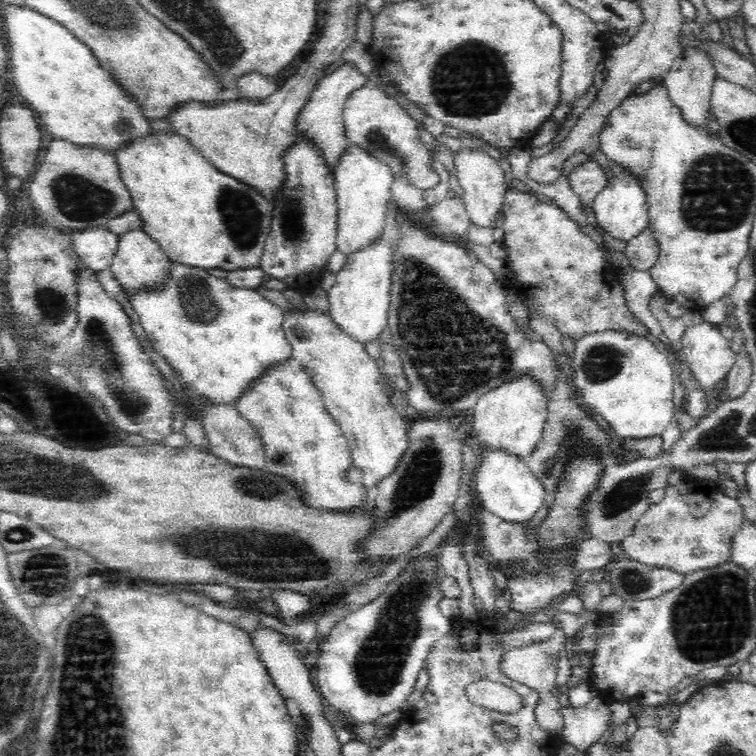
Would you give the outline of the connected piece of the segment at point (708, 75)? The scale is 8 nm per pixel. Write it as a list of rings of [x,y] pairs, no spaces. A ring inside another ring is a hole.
[[[698,49],[683,50],[683,54],[670,66],[669,72],[663,78],[663,86],[676,106],[680,107],[684,120],[692,128],[704,128],[710,116],[711,94],[714,82],[718,78],[712,59]]]

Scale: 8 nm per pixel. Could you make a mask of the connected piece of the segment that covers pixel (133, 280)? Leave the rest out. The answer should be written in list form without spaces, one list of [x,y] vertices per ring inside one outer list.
[[[142,229],[119,234],[118,238],[119,242],[111,260],[110,270],[124,288],[125,293],[128,294],[128,300],[138,290],[142,290],[142,288],[152,292],[152,290],[158,290],[160,286],[164,286],[171,277],[169,271],[171,269],[171,260],[160,248],[160,245]]]

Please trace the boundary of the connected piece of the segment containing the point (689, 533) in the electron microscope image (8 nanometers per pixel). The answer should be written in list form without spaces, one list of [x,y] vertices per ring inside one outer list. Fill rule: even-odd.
[[[685,475],[683,484],[665,486],[665,498],[651,504],[635,525],[633,534],[621,543],[621,547],[629,560],[686,575],[696,570],[714,569],[714,566],[730,562],[732,536],[742,529],[744,522],[743,507],[737,498],[721,495],[716,482],[709,485]]]

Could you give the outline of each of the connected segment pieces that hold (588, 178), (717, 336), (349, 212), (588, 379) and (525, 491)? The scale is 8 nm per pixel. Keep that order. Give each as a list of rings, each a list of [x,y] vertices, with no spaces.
[[[590,159],[585,164],[574,168],[567,177],[570,186],[581,200],[588,224],[594,227],[597,226],[597,223],[593,218],[593,210],[591,210],[592,202],[606,185],[605,175],[601,168],[600,163]]]
[[[707,321],[690,326],[685,330],[681,338],[681,350],[683,354],[680,356],[680,359],[688,362],[690,372],[695,377],[698,388],[704,392],[714,389],[716,384],[727,376],[735,363],[735,354],[730,349],[730,342],[720,333],[720,329],[716,328],[715,323]]]
[[[352,144],[340,156],[333,173],[338,209],[336,246],[348,256],[383,235],[386,226],[386,210],[390,206],[392,184],[395,178],[388,164],[376,156],[371,156],[360,146]]]
[[[602,330],[584,334],[575,343],[573,356],[575,386],[581,392],[583,402],[610,424],[615,439],[639,439],[661,436],[674,418],[672,402],[674,390],[674,359],[660,353],[648,338],[618,330]]]
[[[482,448],[484,458],[472,483],[484,509],[506,522],[528,522],[546,502],[548,496],[542,481],[530,471],[527,460],[504,450]]]

